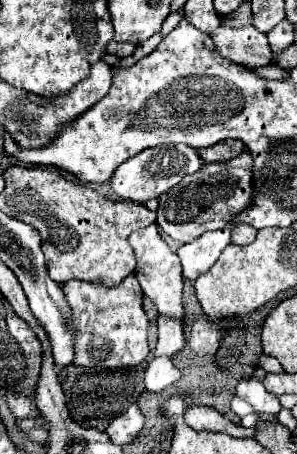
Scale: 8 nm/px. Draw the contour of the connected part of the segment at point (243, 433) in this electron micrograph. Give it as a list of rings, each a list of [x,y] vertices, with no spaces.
[[[191,406],[185,412],[185,422],[195,430],[211,430],[211,432],[223,432],[235,438],[253,438],[255,428],[243,428],[233,424],[225,414],[217,412],[209,406]]]

